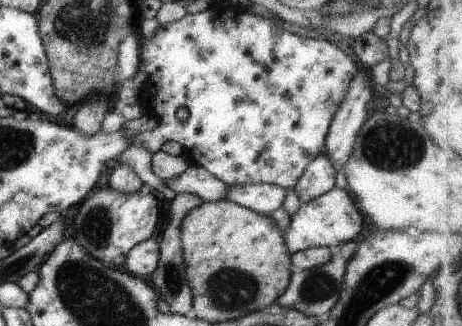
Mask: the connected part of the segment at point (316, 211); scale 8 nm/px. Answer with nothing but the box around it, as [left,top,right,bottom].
[282,188,364,254]

